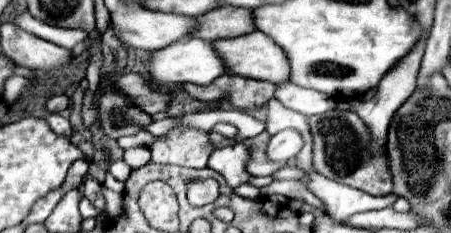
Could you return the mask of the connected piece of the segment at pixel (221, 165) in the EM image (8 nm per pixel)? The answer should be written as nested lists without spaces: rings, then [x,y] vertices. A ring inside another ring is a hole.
[[[233,144],[233,146],[227,146],[225,150],[215,150],[211,154],[211,168],[215,172],[219,172],[227,184],[231,188],[237,188],[239,184],[245,184],[249,182],[251,174],[247,172],[247,160],[249,160],[249,148],[243,146],[243,144]]]

